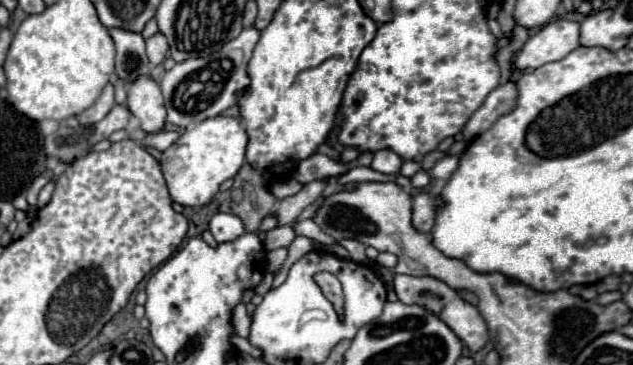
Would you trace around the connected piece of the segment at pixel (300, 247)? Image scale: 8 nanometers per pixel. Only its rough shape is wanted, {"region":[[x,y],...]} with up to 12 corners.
{"region":[[297,237],[291,247],[281,273],[275,277],[273,287],[285,281],[285,273],[293,261],[309,253],[311,239]]}

